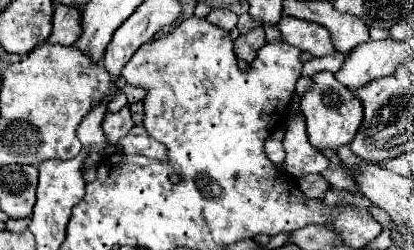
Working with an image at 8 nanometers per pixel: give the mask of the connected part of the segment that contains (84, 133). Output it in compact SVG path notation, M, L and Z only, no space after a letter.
M104 97L99 105L90 109L90 113L86 115L86 121L82 121L76 129L78 133L78 139L82 141L82 147L88 151L88 153L104 153L104 149L108 147L106 145L106 135L102 133L102 119L106 115L108 97Z

